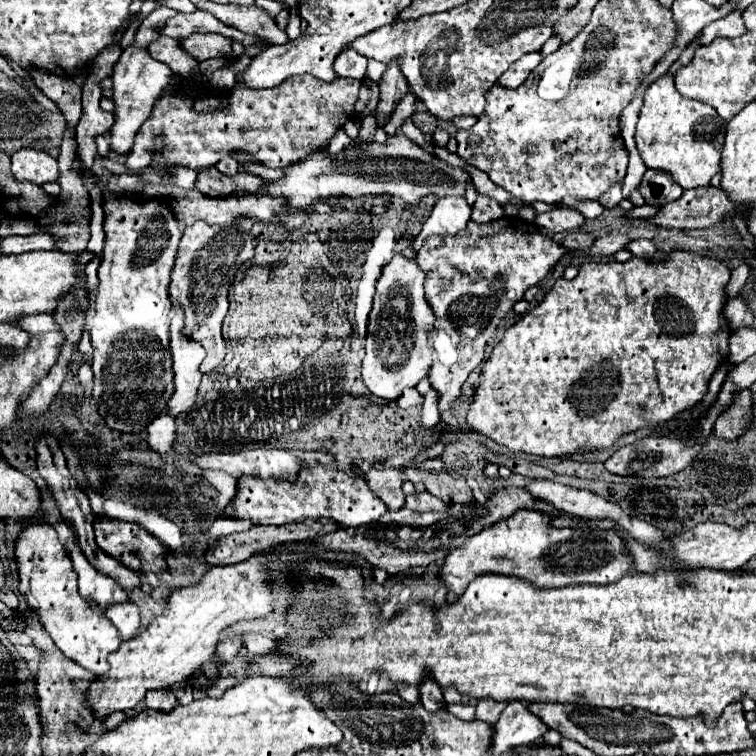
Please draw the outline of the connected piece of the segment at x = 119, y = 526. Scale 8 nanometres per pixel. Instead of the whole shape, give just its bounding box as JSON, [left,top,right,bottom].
[95,517,167,575]

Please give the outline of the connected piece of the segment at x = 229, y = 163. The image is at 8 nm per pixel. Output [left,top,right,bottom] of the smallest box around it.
[215,157,239,175]

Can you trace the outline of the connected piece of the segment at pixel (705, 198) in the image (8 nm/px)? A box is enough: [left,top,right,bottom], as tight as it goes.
[647,185,733,231]

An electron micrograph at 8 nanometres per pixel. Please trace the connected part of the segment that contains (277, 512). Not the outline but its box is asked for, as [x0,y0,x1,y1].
[233,463,385,529]

